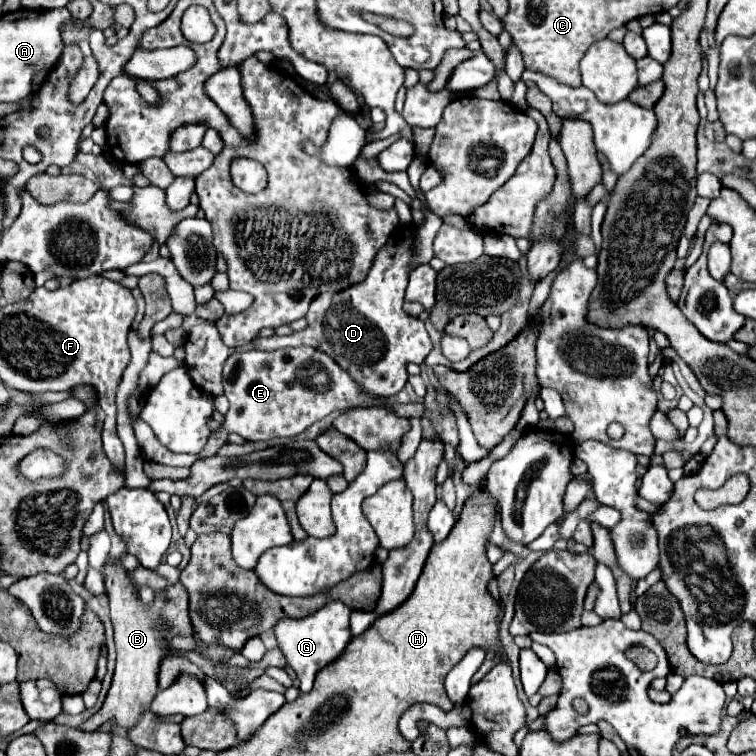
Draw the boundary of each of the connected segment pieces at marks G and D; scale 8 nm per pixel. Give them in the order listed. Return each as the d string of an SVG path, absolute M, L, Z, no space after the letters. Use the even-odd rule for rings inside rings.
M329 602L325 608L321 608L317 614L311 614L303 620L281 620L275 626L275 636L279 642L279 648L283 650L287 662L295 670L301 686L301 692L309 692L313 688L315 674L335 662L351 642L353 634L349 630L349 614L351 610L343 602Z
M425 208L425 222L421 228L399 226L393 238L379 250L367 278L349 290L337 294L319 294L309 312L309 326L291 336L257 337L254 349L273 351L287 347L313 346L329 354L343 370L347 370L361 388L381 396L395 396L407 384L407 364L423 364L429 356L433 342L419 318L403 312L403 296L409 272L433 258L433 240L443 224L437 214Z

